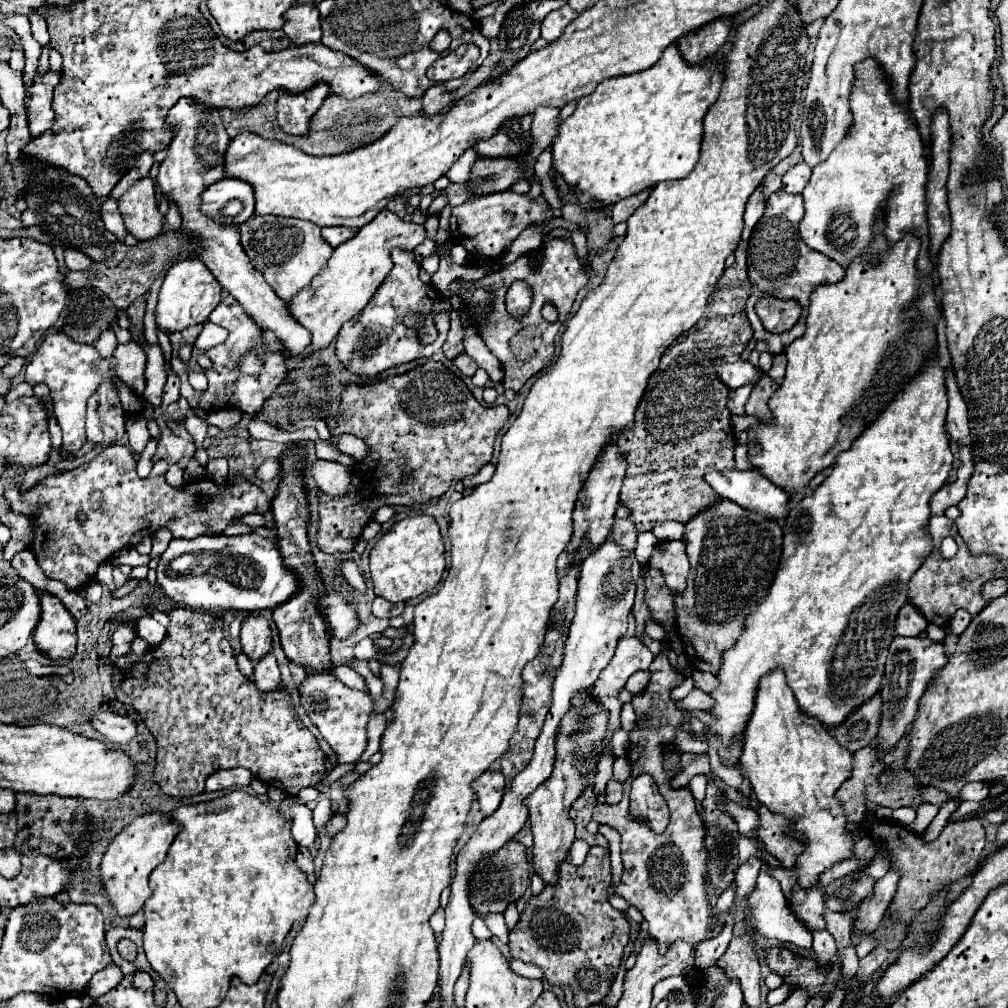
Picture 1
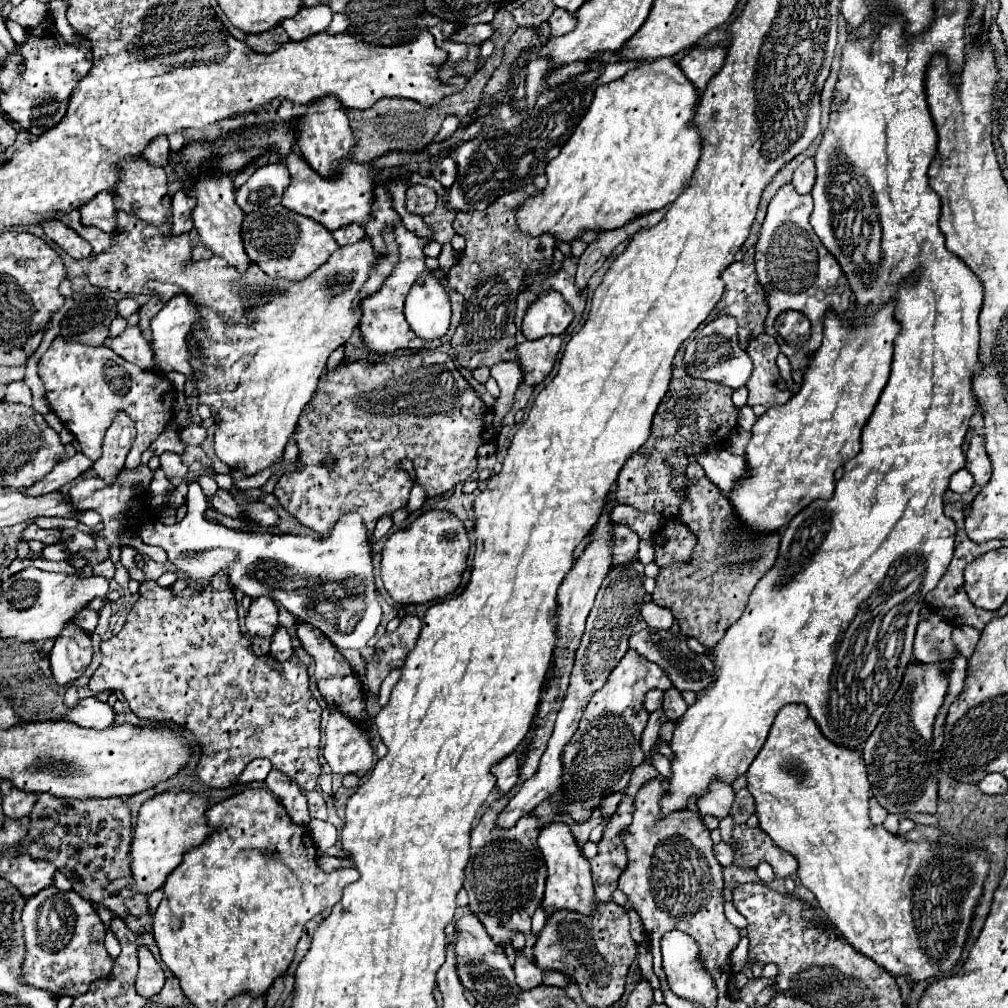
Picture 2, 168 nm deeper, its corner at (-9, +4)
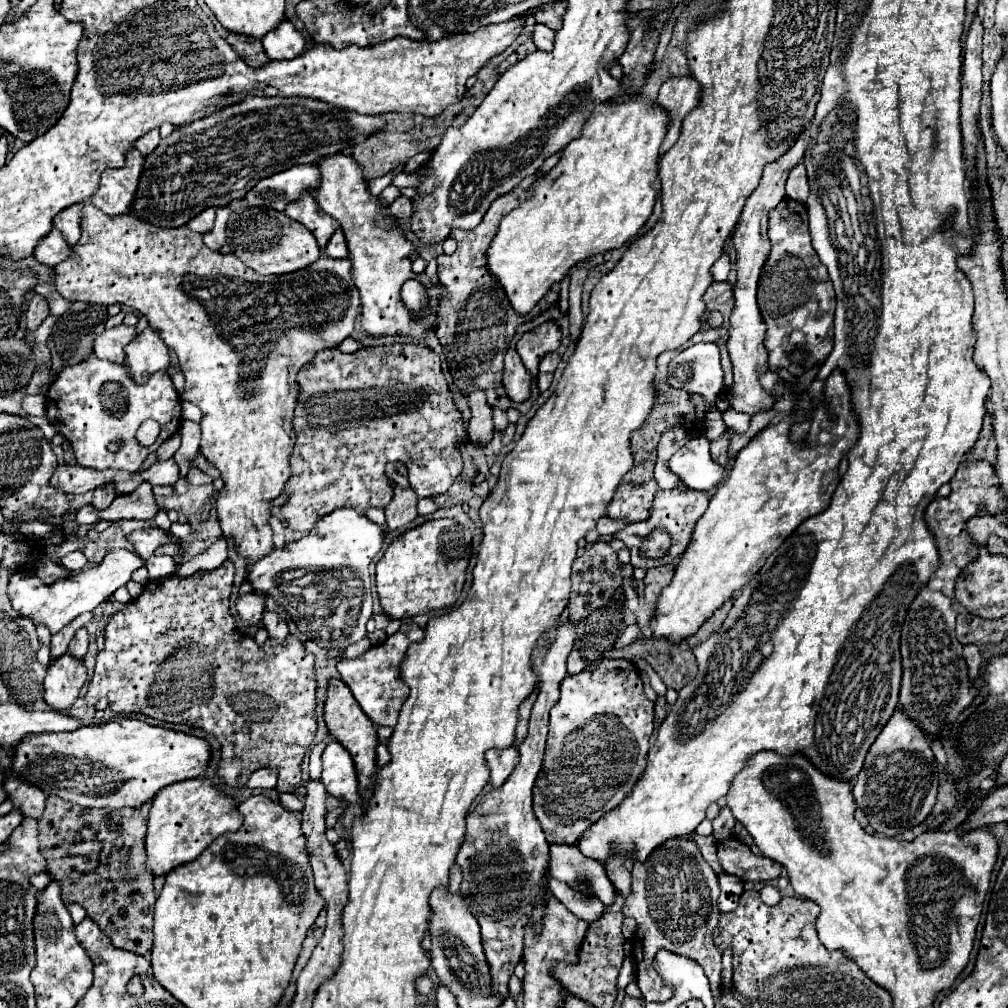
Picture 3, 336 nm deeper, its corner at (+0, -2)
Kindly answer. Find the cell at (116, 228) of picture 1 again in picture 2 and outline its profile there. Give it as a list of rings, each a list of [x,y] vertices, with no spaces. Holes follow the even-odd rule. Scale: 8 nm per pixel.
[[[101,192],[89,202],[85,202],[79,208],[79,214],[83,226],[95,226],[105,232],[115,230],[115,206],[113,206],[111,192]]]

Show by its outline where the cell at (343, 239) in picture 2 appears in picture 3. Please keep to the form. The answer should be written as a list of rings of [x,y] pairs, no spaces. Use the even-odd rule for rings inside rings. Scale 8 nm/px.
[[[336,230],[332,234],[328,246],[324,248],[324,254],[330,256],[330,258],[344,258],[344,256],[348,256],[348,244],[346,244],[346,238],[344,238],[342,230]]]

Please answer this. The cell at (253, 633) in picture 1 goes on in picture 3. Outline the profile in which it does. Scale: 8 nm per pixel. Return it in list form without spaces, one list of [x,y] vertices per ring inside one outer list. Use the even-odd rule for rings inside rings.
[[[244,594],[236,600],[236,610],[238,610],[240,620],[246,626],[256,626],[266,612],[264,610],[264,598],[256,596],[256,594]]]

